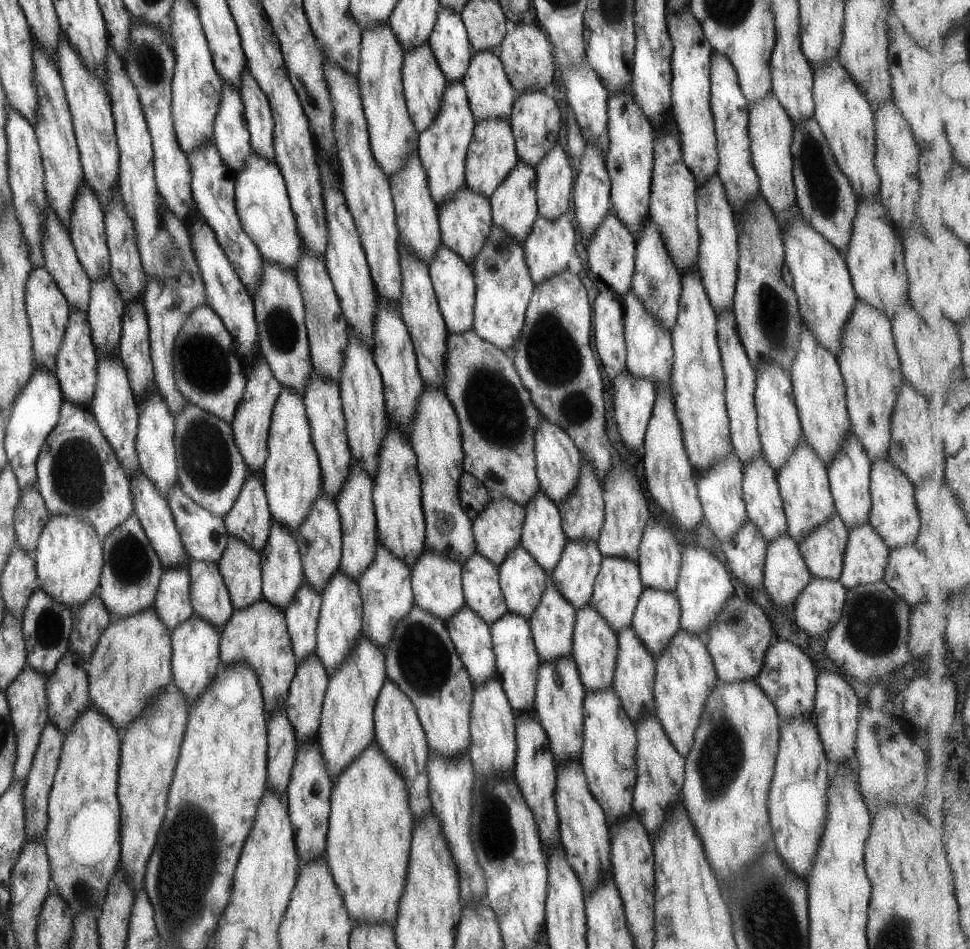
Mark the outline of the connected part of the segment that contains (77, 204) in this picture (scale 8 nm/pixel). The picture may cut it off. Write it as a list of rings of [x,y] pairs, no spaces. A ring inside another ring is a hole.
[[[85,181],[77,188],[73,202],[71,202],[71,212],[69,212],[68,233],[72,242],[77,260],[83,267],[85,274],[91,281],[101,280],[109,277],[109,253],[105,242],[105,231],[103,222],[103,212],[99,206],[99,200],[91,186],[87,186]]]

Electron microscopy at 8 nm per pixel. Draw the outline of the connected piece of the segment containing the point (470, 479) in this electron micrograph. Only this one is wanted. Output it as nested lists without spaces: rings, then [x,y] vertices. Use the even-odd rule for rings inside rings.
[[[462,472],[459,476],[459,502],[463,512],[473,520],[487,502],[492,500],[492,494],[474,476]]]

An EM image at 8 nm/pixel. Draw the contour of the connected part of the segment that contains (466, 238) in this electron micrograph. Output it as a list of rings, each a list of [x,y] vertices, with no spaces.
[[[465,185],[459,188],[459,192],[455,192],[455,196],[451,196],[451,200],[447,200],[447,204],[438,206],[437,213],[440,243],[445,248],[450,248],[451,252],[455,252],[463,262],[471,265],[477,252],[483,248],[483,242],[487,240],[487,234],[492,225],[488,198],[473,192]]]

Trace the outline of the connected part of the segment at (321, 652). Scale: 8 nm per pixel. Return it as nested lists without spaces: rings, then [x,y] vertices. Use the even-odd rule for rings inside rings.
[[[337,569],[327,580],[323,588],[323,596],[317,617],[317,628],[315,628],[315,654],[321,660],[327,676],[347,660],[347,654],[351,652],[355,640],[359,640],[362,625],[362,602],[357,582],[351,580],[351,576],[343,574]]]

